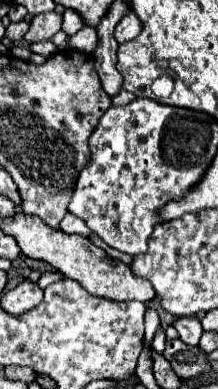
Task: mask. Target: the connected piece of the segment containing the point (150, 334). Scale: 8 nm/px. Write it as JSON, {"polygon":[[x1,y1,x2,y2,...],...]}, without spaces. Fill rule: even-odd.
{"polygon":[[147,309,147,313,145,313,145,343,151,343,153,341,155,333,157,333,157,327,159,327,157,311]]}

